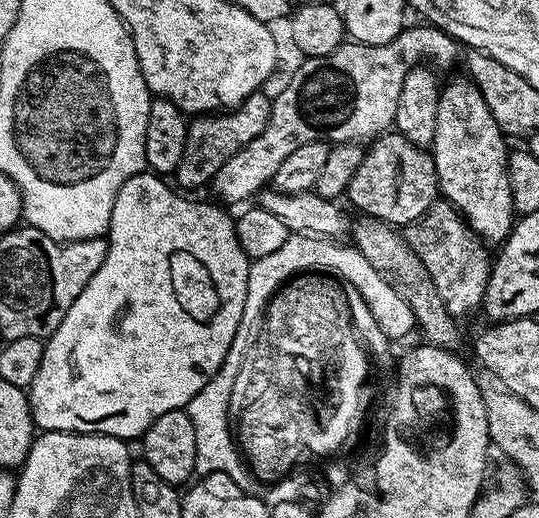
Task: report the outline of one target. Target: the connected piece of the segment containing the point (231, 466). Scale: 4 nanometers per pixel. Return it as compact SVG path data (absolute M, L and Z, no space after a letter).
M309 234L287 235L284 246L279 246L272 254L264 254L264 258L253 261L248 270L248 298L244 298L244 314L240 314L240 326L236 338L232 338L230 354L224 358L220 370L192 398L185 406L185 412L192 418L192 430L196 430L196 462L195 469L199 473L223 472L232 478L241 488L249 489L252 477L236 447L236 441L232 435L230 422L230 399L232 398L232 386L236 386L236 374L240 374L242 363L250 349L254 347L255 340L262 330L262 322L266 306L274 293L286 283L299 274L329 274L352 287L366 300L368 310L372 310L372 318L376 318L378 332L381 335L391 336L398 340L411 331L415 331L414 315L412 306L384 282L384 278L360 254L360 250L349 243L339 242L334 238L325 236L311 236Z

